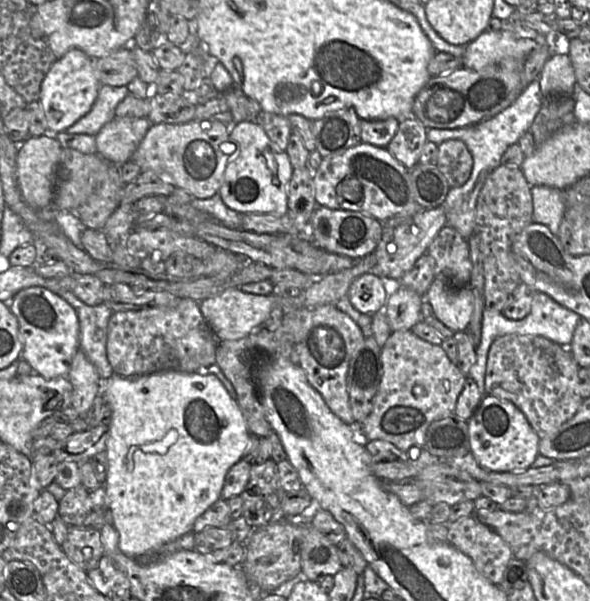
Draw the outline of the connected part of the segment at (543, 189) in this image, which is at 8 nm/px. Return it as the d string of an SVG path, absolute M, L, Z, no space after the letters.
M532 186L533 221L549 228L558 236L560 224L565 212L563 190L549 186Z

